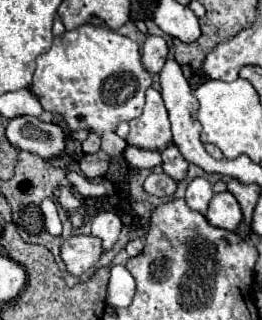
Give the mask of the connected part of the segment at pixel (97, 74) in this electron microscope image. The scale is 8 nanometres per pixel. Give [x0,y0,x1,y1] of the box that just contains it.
[31,25,151,157]

